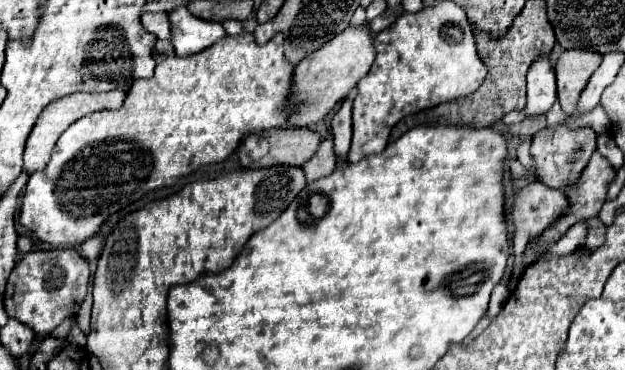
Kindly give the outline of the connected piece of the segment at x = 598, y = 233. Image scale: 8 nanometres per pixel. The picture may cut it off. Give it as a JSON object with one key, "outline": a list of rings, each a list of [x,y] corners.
{"outline":[[[597,217],[587,219],[587,223],[591,225],[591,229],[589,229],[585,247],[587,247],[587,249],[599,249],[599,247],[605,243],[605,229],[607,229],[607,227],[605,227],[601,221],[597,221]]]}

